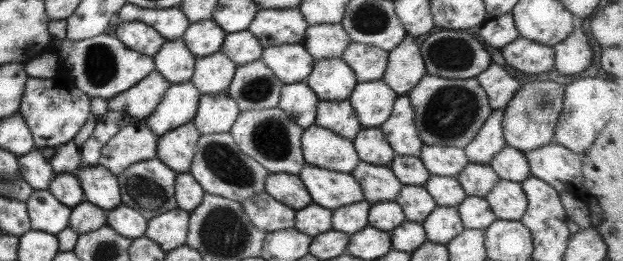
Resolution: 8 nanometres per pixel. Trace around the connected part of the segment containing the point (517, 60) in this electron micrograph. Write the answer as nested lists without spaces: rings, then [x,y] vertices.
[[[517,38],[501,49],[503,59],[517,71],[523,73],[545,73],[554,64],[551,47]]]

